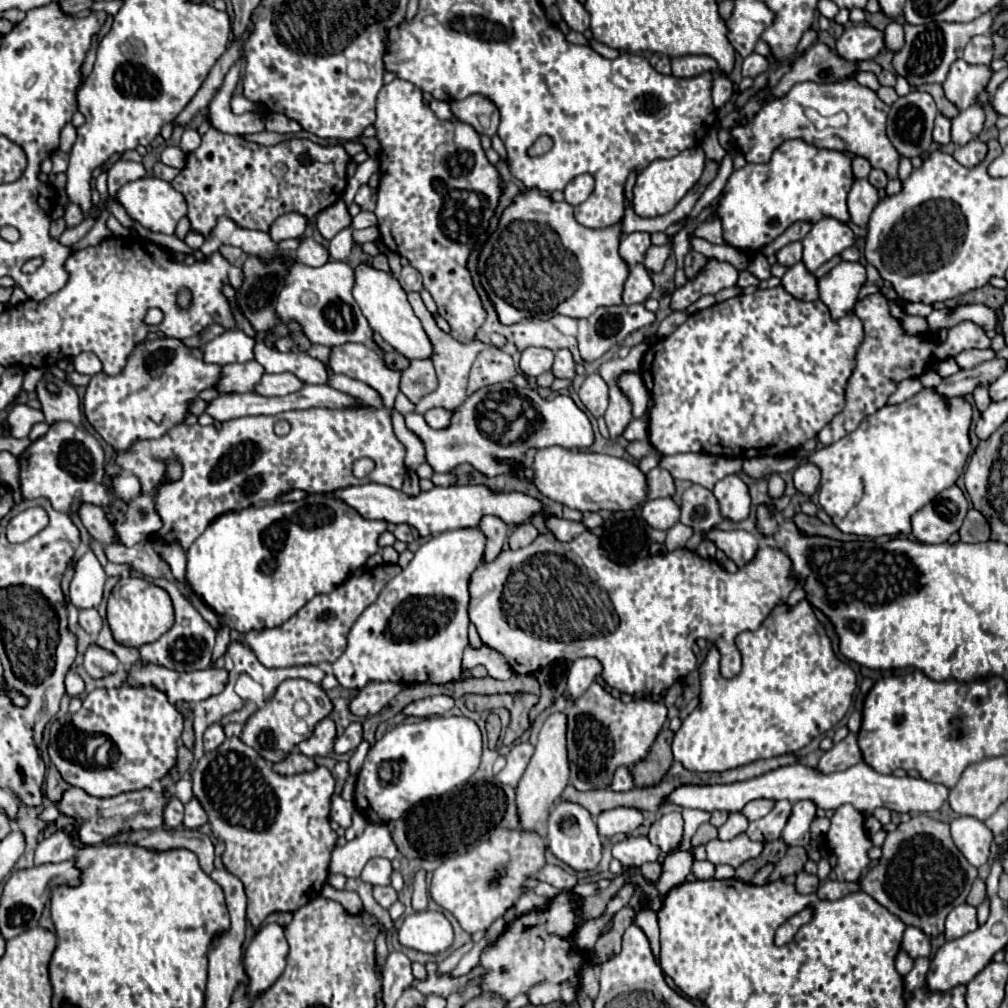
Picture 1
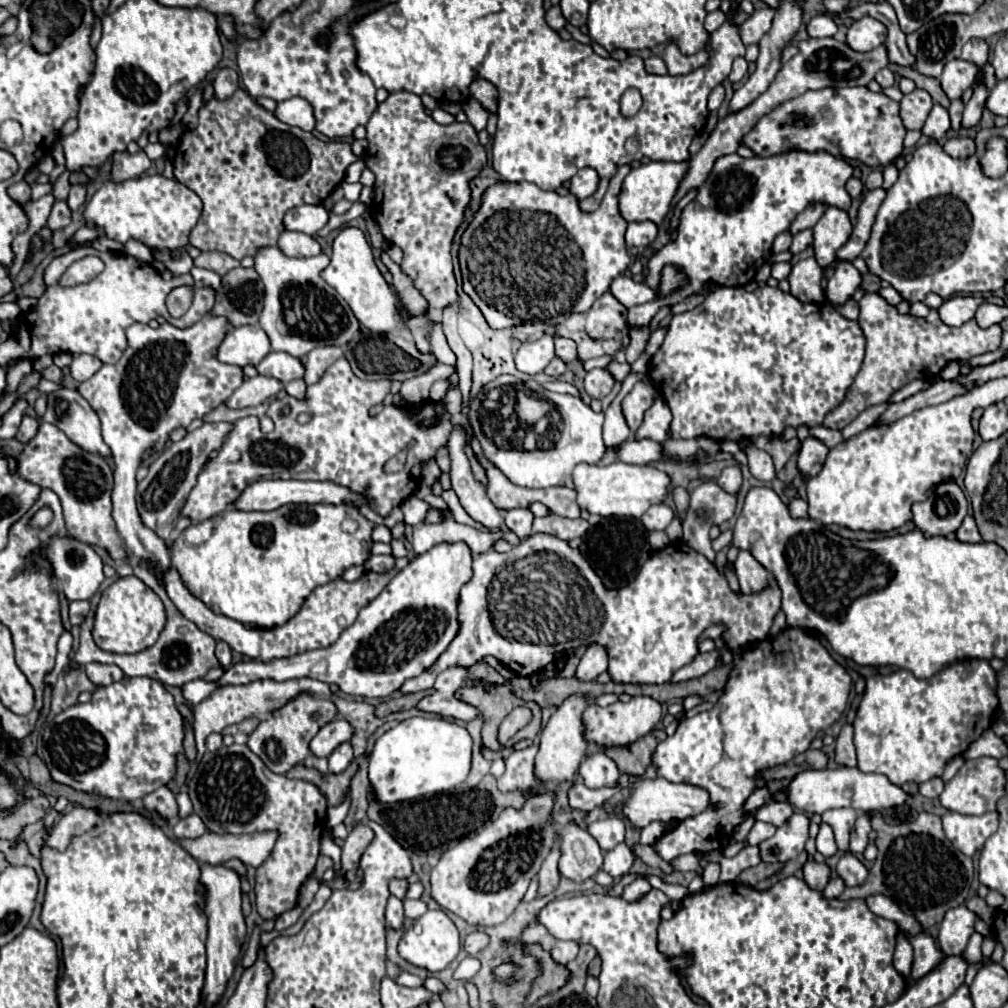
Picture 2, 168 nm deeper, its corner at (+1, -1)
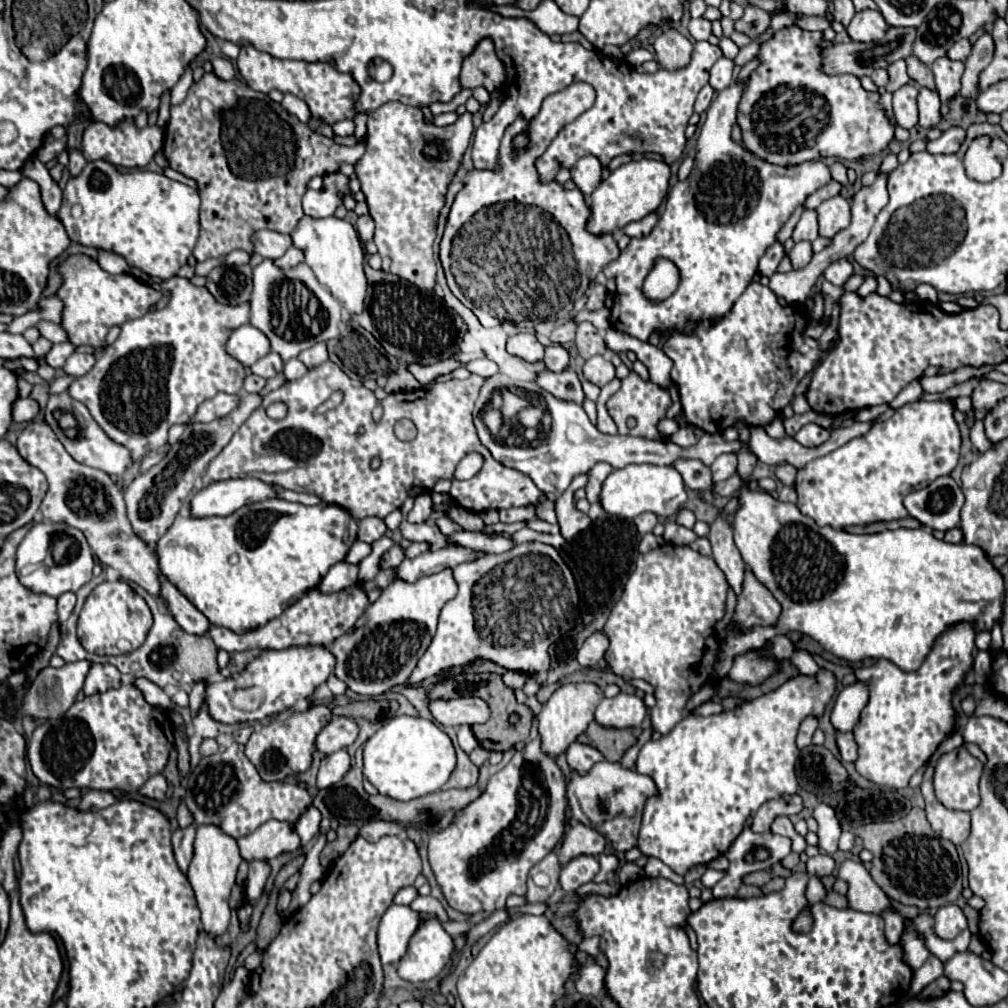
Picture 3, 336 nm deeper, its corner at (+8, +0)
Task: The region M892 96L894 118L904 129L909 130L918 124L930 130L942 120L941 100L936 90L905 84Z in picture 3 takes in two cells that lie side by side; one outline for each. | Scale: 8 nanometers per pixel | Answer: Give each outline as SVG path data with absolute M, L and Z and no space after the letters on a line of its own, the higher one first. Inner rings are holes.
M905 84L892 94L894 118L899 126L907 130L918 124L918 88L919 86Z
M919 87L917 95L917 110L919 112L918 125L928 130L936 127L942 120L941 100L936 90Z

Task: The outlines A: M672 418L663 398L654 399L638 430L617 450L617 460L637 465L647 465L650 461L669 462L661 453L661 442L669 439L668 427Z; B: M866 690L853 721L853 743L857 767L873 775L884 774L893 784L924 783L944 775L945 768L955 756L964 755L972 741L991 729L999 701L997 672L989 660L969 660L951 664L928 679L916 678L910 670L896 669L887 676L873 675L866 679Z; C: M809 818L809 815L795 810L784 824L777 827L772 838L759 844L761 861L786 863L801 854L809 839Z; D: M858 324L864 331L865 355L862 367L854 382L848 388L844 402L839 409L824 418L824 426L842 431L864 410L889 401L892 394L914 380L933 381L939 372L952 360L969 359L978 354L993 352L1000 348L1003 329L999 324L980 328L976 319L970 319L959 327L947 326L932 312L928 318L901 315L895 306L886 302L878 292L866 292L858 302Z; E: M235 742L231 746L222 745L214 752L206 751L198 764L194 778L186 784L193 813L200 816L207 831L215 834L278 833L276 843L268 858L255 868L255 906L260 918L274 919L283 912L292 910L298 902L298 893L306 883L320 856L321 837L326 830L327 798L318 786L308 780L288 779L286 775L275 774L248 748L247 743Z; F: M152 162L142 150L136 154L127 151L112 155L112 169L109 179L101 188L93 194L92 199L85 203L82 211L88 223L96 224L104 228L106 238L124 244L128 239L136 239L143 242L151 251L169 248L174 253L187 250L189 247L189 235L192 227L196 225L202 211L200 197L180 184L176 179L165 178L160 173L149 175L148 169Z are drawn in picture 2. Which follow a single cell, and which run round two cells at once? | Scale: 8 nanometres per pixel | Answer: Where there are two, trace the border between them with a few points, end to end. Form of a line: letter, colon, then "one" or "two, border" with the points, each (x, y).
A: two, border (632, 435), (637, 440), (646, 438), (660, 443)
B: one
C: one
D: one
E: one
F: two, border (146, 173), (119, 182), (111, 179)

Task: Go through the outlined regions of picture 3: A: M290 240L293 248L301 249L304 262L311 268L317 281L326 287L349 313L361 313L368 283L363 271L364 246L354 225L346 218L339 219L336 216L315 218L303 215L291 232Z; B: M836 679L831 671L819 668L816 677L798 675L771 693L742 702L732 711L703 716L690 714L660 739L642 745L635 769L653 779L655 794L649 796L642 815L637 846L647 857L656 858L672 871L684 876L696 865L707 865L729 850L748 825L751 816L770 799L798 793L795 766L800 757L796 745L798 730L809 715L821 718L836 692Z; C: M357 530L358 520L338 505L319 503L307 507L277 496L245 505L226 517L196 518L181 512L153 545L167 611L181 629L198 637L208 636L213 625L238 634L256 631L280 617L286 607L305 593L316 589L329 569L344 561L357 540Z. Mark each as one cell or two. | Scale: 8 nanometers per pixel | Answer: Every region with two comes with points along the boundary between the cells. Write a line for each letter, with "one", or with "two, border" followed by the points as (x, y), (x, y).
A: one
B: one
C: two, border (160, 574), (207, 619), (211, 626)

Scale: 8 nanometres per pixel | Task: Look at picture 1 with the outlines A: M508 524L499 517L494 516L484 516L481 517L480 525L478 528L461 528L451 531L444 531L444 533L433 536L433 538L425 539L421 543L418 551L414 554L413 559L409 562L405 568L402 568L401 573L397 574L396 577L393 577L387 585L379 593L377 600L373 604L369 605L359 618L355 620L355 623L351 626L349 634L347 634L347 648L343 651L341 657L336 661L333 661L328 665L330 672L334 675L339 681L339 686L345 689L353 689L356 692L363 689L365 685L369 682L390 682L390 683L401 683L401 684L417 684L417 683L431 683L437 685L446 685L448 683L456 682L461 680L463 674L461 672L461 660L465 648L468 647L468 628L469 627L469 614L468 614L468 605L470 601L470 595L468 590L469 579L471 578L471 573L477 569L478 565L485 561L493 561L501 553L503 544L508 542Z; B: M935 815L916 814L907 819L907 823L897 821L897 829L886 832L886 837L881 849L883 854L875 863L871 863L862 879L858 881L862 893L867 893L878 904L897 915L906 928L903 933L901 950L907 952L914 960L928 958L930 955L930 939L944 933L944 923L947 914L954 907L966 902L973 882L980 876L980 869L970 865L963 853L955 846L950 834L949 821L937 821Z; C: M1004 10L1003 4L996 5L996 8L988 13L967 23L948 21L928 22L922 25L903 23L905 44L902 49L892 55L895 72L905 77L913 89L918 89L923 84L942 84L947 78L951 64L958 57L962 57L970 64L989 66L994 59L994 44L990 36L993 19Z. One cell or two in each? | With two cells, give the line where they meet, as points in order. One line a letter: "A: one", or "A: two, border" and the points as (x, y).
A: two, border (478, 528), (484, 535), (485, 540), (483, 548), (484, 559)
B: two, border (906, 926), (916, 926), (930, 938)
C: two, border (989, 34), (977, 34), (964, 47), (962, 56)

